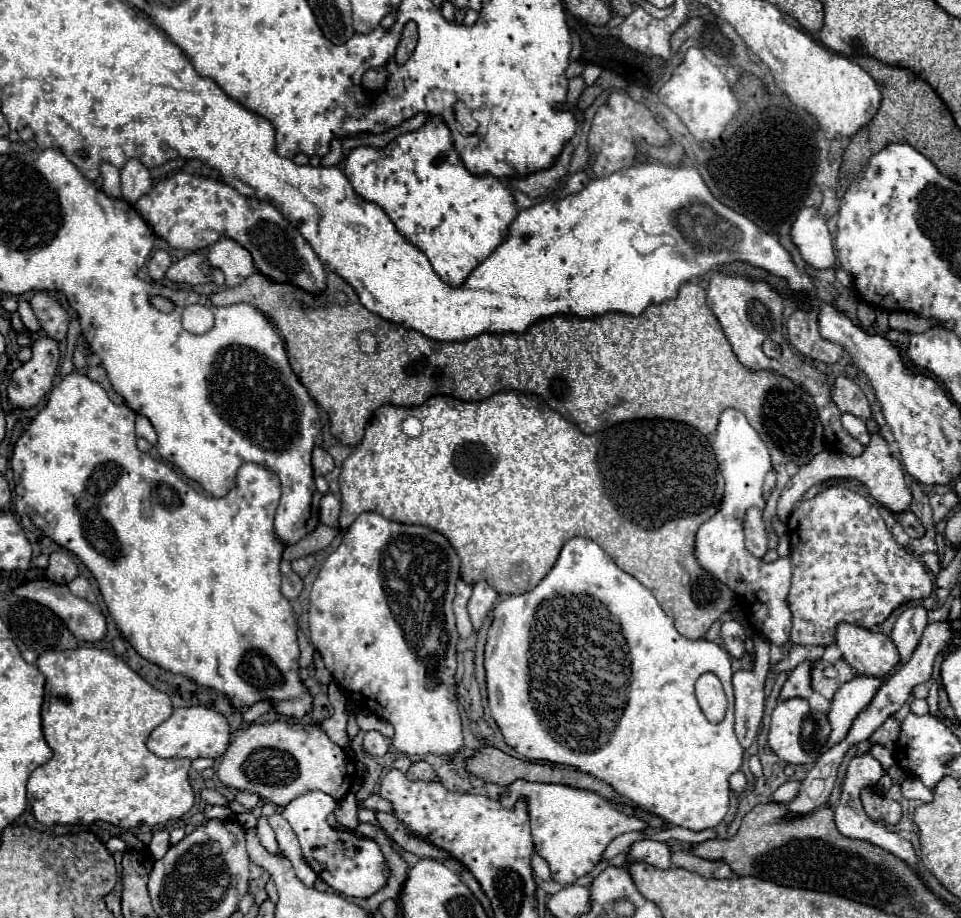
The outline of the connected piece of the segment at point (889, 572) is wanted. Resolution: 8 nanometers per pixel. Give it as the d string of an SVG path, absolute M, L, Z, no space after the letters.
M828 487L816 497L802 501L792 511L786 527L792 559L792 587L788 593L788 603L794 617L790 633L792 643L830 645L834 643L834 631L838 623L846 621L872 629L884 623L896 607L908 601L926 599L932 593L932 581L924 565L894 541L878 509L858 493L852 493L844 487Z

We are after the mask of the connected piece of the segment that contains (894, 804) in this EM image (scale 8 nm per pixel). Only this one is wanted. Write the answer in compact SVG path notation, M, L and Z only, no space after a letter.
M874 787L862 789L862 805L872 821L884 821L888 825L898 825L902 819L902 807L898 801L888 799L884 793L878 793Z

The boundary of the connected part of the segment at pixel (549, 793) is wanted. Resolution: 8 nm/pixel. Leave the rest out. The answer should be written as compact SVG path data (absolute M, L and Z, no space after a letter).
M518 779L508 787L508 795L502 797L500 803L504 809L514 809L516 801L520 801L522 797L528 805L536 853L546 859L552 879L560 885L572 885L578 877L590 873L598 865L602 853L606 851L608 843L614 837L626 831L646 829L646 823L642 819L634 815L632 817L622 815L612 803L608 803L604 797L592 791L572 789L566 785L530 783Z

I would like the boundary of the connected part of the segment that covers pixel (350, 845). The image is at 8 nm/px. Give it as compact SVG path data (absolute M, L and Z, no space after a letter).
M310 791L288 803L282 809L282 817L290 823L292 831L300 841L302 859L316 871L316 875L324 883L328 883L336 893L344 897L368 899L388 883L390 867L386 863L386 857L374 839L362 837L350 829L330 827L326 817L332 811L334 811L334 799L330 795L322 791Z

